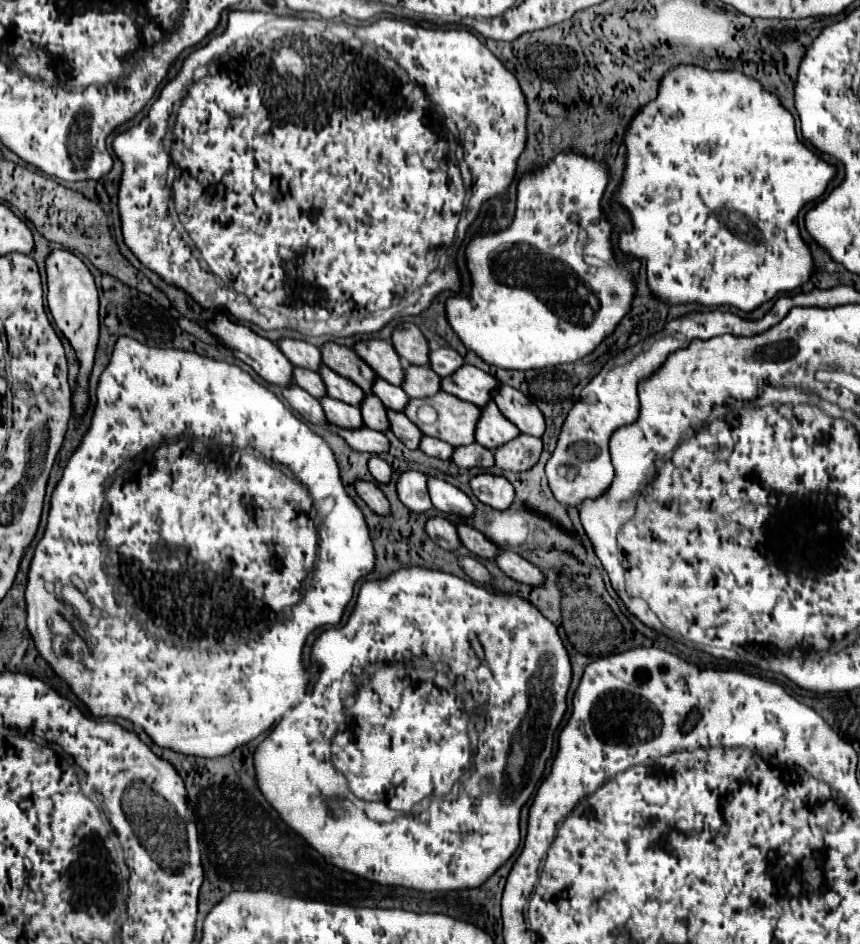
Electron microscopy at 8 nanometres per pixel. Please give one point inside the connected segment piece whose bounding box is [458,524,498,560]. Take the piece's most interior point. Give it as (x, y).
(476, 542)

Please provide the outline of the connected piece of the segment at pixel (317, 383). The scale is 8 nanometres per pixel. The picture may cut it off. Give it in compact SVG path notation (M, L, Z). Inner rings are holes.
M296 368L296 384L300 388L304 388L314 398L324 398L326 396L326 386L324 386L322 378L316 372L308 372L304 368Z

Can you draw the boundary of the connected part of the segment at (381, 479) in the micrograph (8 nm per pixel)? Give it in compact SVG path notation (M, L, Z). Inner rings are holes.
M378 456L370 458L368 468L370 468L370 474L376 478L378 484L388 484L392 480L392 468Z

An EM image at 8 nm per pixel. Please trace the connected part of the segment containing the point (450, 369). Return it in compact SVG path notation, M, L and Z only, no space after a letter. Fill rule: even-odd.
M452 348L432 350L430 352L430 362L432 362L432 370L438 372L438 376L442 376L442 378L454 374L460 366L464 366L464 358Z

